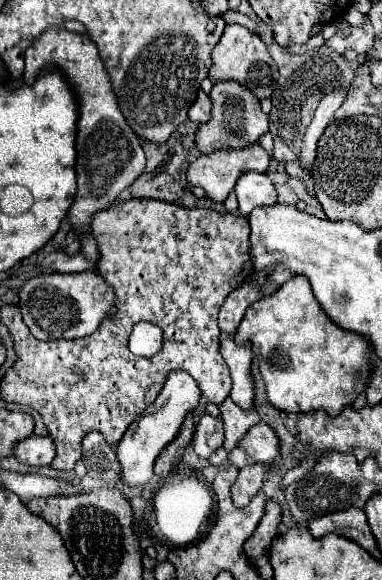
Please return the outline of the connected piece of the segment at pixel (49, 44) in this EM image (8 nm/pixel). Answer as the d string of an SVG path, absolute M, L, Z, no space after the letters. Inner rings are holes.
M49 26L25 50L25 82L31 86L43 66L55 64L63 70L79 98L79 132L77 132L77 198L69 210L69 220L77 228L87 228L89 220L139 178L145 170L145 152L141 140L125 122L117 98L111 90L111 80L99 58L95 42L89 34L69 32L63 26Z

